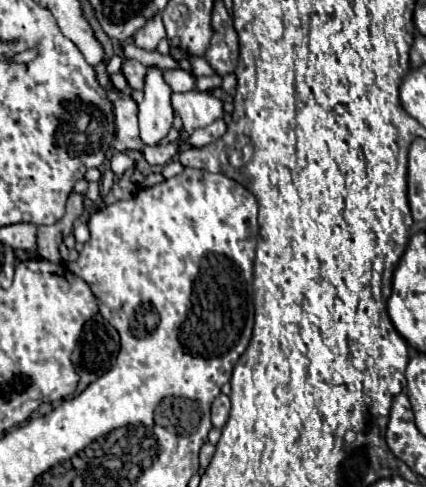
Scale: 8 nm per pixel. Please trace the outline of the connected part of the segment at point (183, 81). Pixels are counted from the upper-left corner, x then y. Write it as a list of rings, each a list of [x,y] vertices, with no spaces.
[[[181,69],[165,71],[165,81],[173,89],[173,93],[187,93],[195,89],[195,79],[187,71],[181,71]]]

